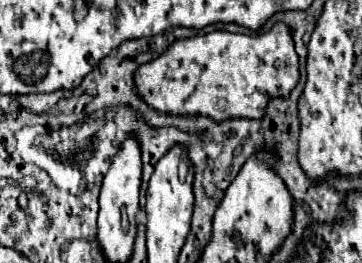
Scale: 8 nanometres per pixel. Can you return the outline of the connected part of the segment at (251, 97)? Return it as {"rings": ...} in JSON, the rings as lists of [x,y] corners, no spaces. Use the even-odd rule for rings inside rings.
{"rings":[[[277,22],[265,34],[247,36],[233,32],[211,32],[205,36],[179,38],[155,60],[139,66],[135,72],[135,92],[153,110],[173,116],[207,116],[215,122],[231,118],[261,120],[271,98],[287,98],[299,82],[299,56],[293,44],[293,32],[287,24]]]}

